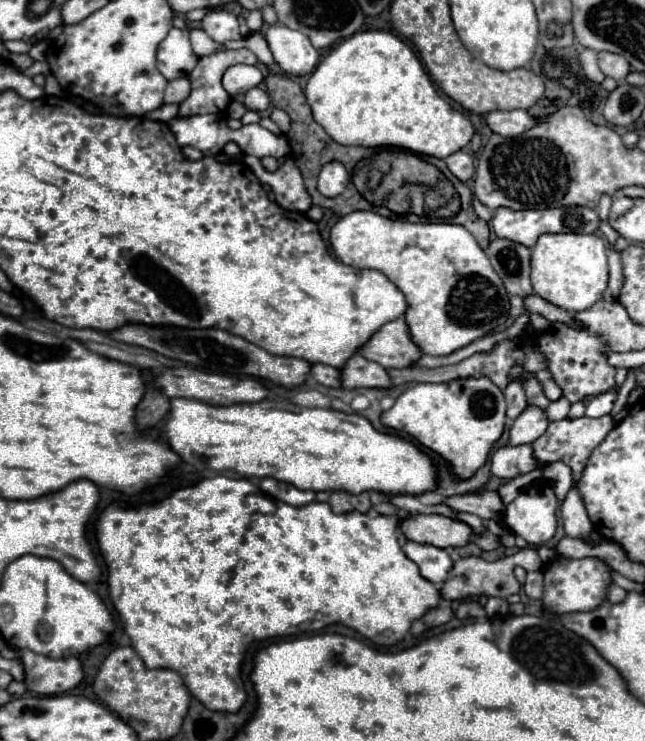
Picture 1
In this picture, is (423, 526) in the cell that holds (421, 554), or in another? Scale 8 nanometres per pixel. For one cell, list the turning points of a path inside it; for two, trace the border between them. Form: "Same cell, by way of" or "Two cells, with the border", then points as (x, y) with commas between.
Two cells, with the border (408, 540), (414, 541), (415, 543), (422, 543), (423, 545), (433, 545), (433, 547), (440, 547), (441, 549), (446, 549)

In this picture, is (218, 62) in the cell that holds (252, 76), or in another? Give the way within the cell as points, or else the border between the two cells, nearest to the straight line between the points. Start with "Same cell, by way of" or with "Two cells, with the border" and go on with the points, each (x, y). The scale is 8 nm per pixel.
Two cells, with the border (232, 99), (229, 93), (227, 93), (225, 89), (223, 89), (223, 84), (221, 83), (222, 74), (225, 73), (225, 71), (231, 65), (259, 65)

